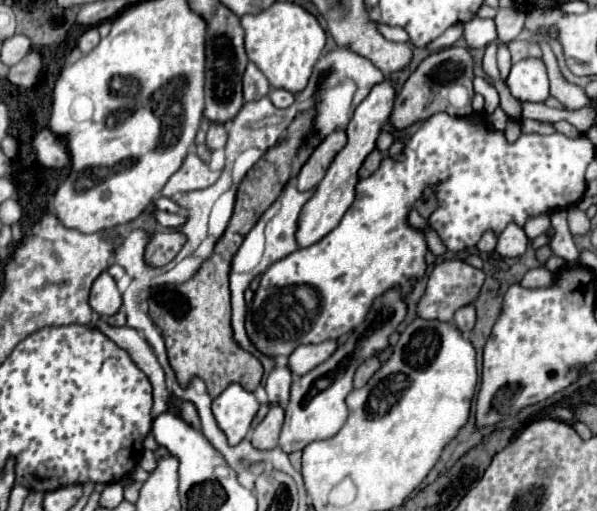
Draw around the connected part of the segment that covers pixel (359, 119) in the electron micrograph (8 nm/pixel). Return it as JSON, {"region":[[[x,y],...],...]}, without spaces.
{"region":[[[385,79],[385,81],[377,83],[371,89],[371,93],[355,107],[355,113],[347,127],[347,137],[349,137],[347,145],[337,153],[335,161],[327,169],[327,175],[317,185],[315,195],[309,199],[309,203],[305,203],[305,207],[301,211],[301,223],[299,223],[299,231],[297,231],[299,247],[309,247],[309,245],[317,243],[321,237],[325,237],[333,227],[337,227],[337,223],[341,221],[345,211],[351,207],[351,203],[355,199],[355,187],[359,183],[357,171],[361,169],[367,155],[375,149],[379,133],[381,133],[383,125],[389,121],[389,117],[393,113],[393,105],[395,105],[395,95],[397,95],[395,83],[391,79]]]}

